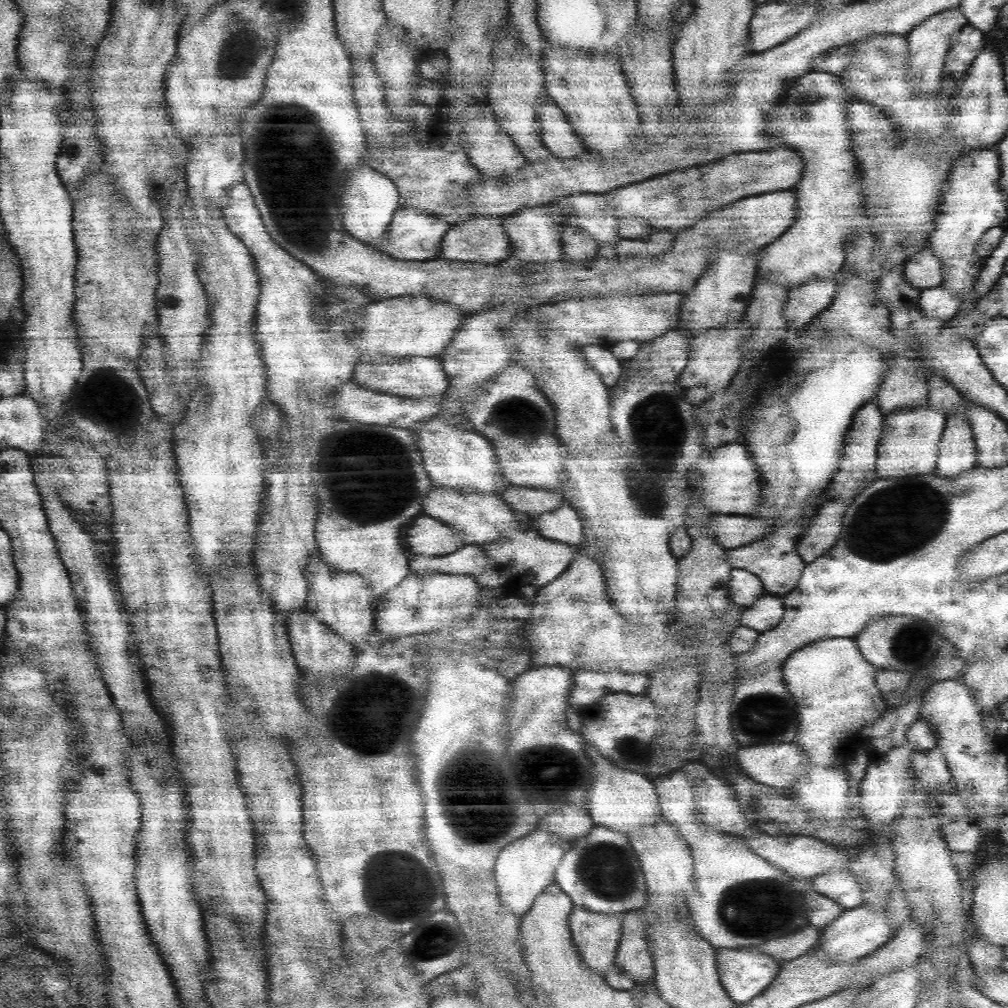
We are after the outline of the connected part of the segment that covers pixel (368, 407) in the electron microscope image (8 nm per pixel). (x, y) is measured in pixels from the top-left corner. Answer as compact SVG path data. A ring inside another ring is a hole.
M353 381L344 384L344 388L332 400L338 406L338 410L344 414L346 420L358 420L358 422L364 422L364 424L384 424L384 426L409 429L414 422L436 416L440 406L442 406L442 400L445 398L445 393L407 397L390 393L379 393L370 389L360 388L360 386L350 386L350 384L353 384Z

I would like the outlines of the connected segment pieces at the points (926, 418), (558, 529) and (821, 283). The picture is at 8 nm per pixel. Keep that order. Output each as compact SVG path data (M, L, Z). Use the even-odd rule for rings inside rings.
M931 405L885 414L875 464L878 476L880 478L898 478L898 476L923 478L934 473L938 458L938 443L946 423L946 416Z
M556 508L554 512L540 514L536 518L536 530L550 540L560 540L566 544L578 544L582 540L582 524L578 522L578 514L574 514L574 510L572 510L572 516L570 516L568 508Z
M824 278L824 280L814 280L806 282L787 292L787 299L783 306L783 319L787 322L787 329L796 329L804 327L812 319L832 302L836 294L836 279Z

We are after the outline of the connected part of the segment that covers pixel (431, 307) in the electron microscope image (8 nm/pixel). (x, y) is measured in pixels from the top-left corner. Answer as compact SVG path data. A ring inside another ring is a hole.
M402 294L392 298L374 300L364 308L364 316L356 321L360 331L360 353L358 363L371 363L383 356L437 357L456 336L458 328L472 314L464 314L458 306L424 294Z

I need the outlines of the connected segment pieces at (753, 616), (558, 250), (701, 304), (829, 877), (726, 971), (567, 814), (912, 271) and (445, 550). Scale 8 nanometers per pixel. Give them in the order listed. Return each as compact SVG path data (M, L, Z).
M774 594L760 597L753 605L745 608L739 625L757 630L759 632L775 627L787 611L783 599Z
M546 202L533 207L523 207L522 210L516 211L515 214L507 216L504 220L504 232L508 235L511 247L516 247L518 256L521 261L526 262L553 262L554 258L561 258L562 255L562 238L560 236L562 226L560 223L560 214L556 208L555 202Z
M726 250L722 258L718 258L718 266L708 266L708 270L698 278L698 286L694 286L692 294L684 297L680 310L681 329L686 329L689 333L700 334L706 328L720 328L722 324L740 320L757 278L756 253L742 254L738 251Z
M828 872L813 877L812 888L823 896L831 898L845 909L862 904L862 885L857 877L849 872Z
M746 947L716 950L717 973L722 986L736 1003L748 1002L774 980L782 965L769 954Z
M566 804L554 814L547 814L546 820L542 820L542 828L555 833L562 841L573 841L586 836L593 825L593 820L586 814L584 808Z
M928 247L907 259L903 277L914 288L926 289L942 285L941 263Z
M422 514L408 530L406 542L414 555L445 555L466 546L462 533L434 517Z

